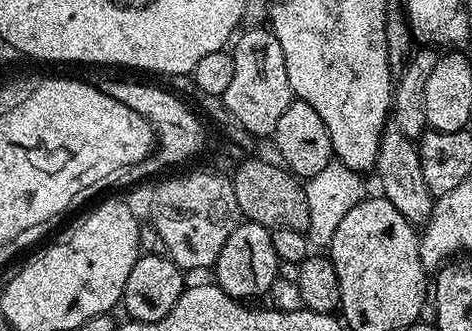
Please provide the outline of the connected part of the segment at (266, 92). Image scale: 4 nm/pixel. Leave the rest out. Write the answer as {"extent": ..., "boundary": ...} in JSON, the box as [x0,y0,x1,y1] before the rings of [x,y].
{"extent":[223,27,295,137],"boundary":[[[262,27],[242,30],[236,36],[231,47],[235,74],[231,76],[231,86],[227,88],[223,98],[227,109],[251,134],[269,137],[272,136],[275,125],[279,125],[279,117],[283,117],[283,112],[287,110],[287,105],[293,103],[295,96],[291,81],[287,81],[287,61],[283,61],[283,48],[279,46],[272,30]]]}

